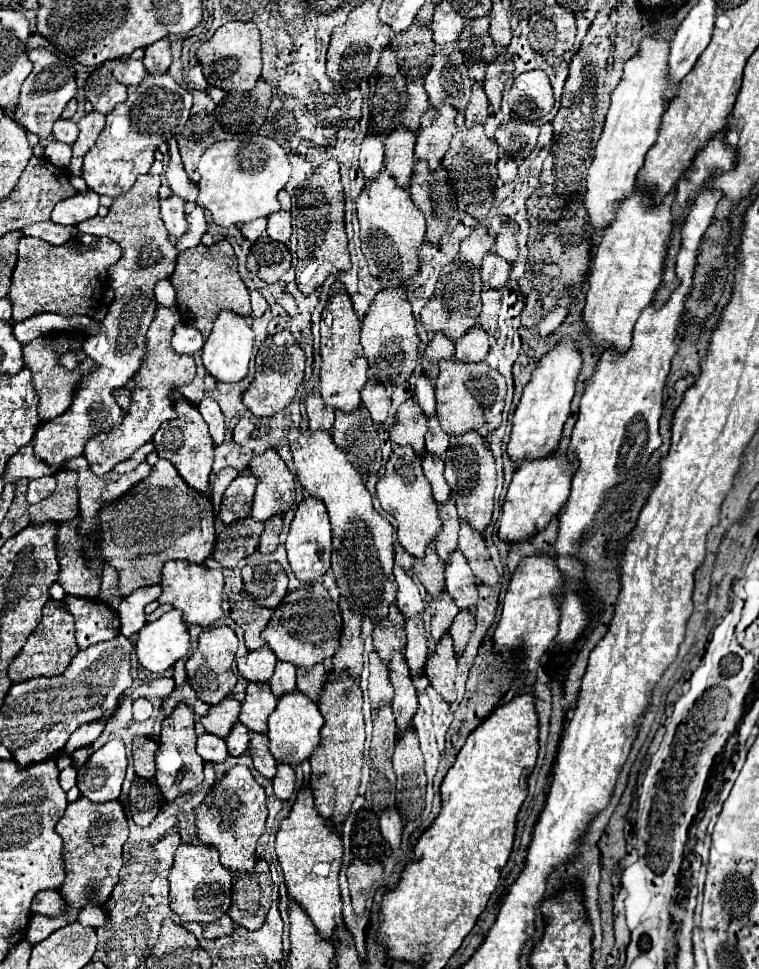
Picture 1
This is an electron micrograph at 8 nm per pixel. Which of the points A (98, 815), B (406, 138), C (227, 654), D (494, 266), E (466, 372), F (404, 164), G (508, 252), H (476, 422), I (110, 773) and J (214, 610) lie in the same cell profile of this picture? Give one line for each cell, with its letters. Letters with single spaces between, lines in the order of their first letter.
A
B F
C
D
E H
G
I
J

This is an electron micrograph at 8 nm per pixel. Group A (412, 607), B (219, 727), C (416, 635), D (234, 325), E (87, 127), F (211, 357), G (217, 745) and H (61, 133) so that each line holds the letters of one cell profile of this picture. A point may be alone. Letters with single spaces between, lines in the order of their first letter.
A
B
C
D F
E
G
H

